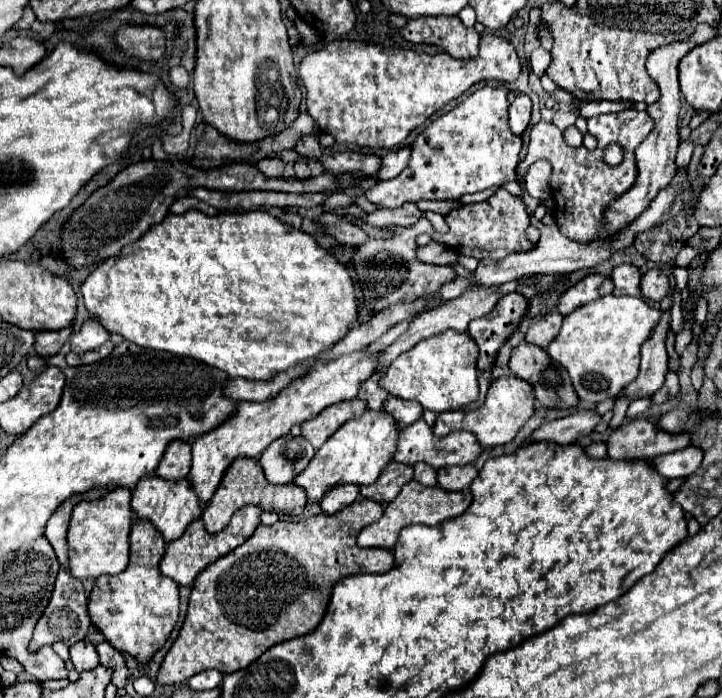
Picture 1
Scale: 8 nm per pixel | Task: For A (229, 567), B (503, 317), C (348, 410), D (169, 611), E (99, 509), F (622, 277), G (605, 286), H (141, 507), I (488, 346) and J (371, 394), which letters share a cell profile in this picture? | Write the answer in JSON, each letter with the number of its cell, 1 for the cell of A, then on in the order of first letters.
{"A":1,"B":2,"C":3,"D":4,"E":5,"F":6,"G":7,"H":8,"I":2,"J":9}

